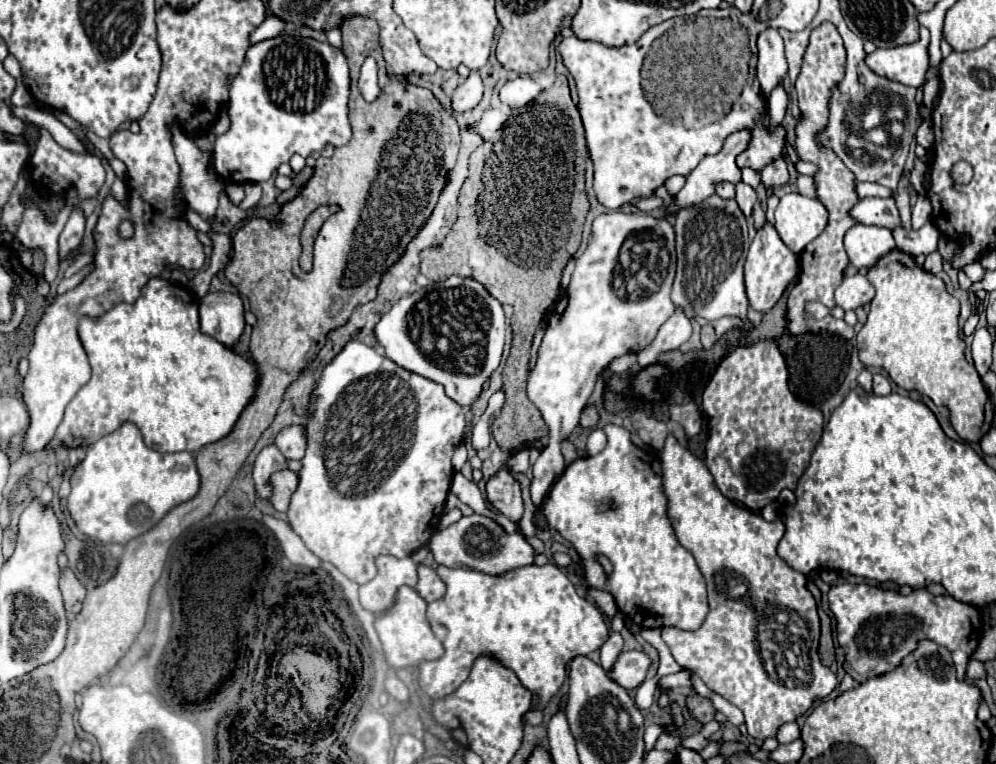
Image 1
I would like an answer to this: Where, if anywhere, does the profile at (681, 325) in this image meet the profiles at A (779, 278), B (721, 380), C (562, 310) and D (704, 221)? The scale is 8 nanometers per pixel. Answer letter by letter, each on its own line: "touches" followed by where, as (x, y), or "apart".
A: apart
B: apart
C: touches (657, 331)
D: touches (684, 312)

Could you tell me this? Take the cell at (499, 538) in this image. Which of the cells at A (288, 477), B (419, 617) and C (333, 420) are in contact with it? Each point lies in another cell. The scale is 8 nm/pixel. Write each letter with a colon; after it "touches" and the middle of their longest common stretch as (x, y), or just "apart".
A: apart
B: apart
C: touches (430, 537)

